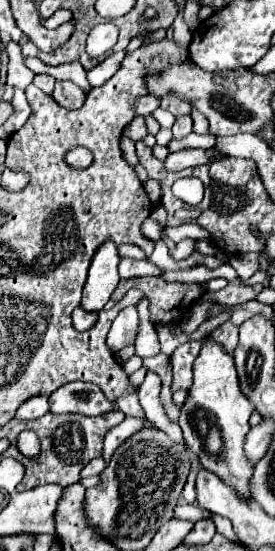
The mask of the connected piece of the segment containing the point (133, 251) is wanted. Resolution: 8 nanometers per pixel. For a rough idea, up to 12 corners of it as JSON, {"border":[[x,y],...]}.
{"border":[[120,245],[122,257],[146,259],[146,253],[138,245]]}

